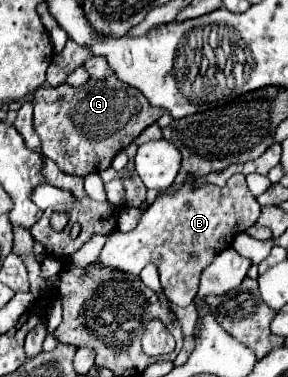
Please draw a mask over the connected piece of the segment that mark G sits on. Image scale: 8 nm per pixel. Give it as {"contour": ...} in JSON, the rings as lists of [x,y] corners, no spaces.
{"contour":[[[116,76],[88,80],[80,88],[68,84],[56,88],[38,88],[32,98],[34,130],[42,140],[44,154],[66,174],[88,176],[106,170],[114,156],[134,142],[144,128],[154,124],[164,110],[150,106],[144,94],[122,84]]]}

